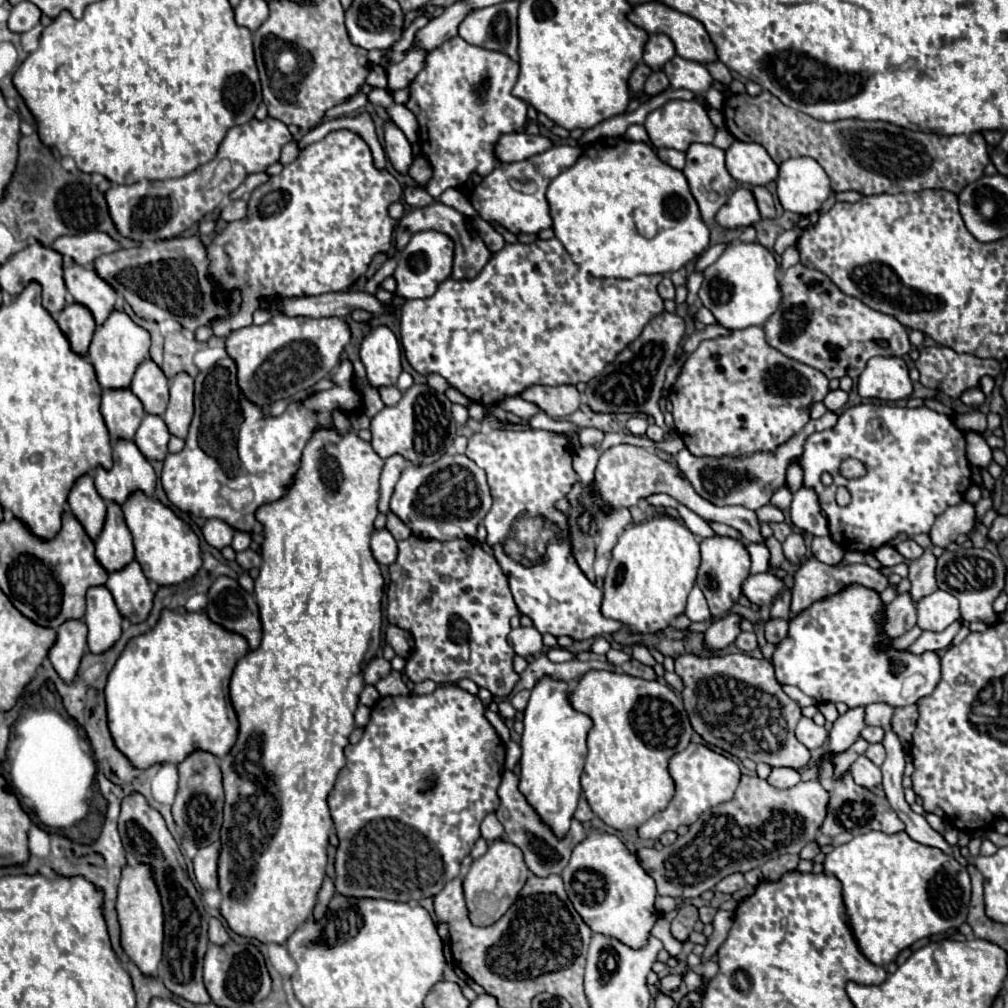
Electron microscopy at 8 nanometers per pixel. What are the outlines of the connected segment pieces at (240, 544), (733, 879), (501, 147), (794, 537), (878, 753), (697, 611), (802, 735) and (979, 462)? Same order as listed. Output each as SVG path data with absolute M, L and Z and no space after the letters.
M236 531L231 543L231 547L236 551L243 551L250 546L251 536L248 533Z
M731 873L731 875L727 875L725 879L721 879L721 881L715 885L717 891L727 893L727 895L731 895L731 893L743 889L743 887L745 887L745 879L743 879L741 873Z
M511 133L503 135L497 143L497 157L501 161L523 161L537 153L543 153L553 147L553 141L543 135L529 135L529 133Z
M791 533L785 541L783 541L783 553L791 563L801 563L801 559L805 557L805 539L801 533Z
M873 743L873 745L869 745L869 749L867 749L867 753L865 753L875 765L881 765L883 761L885 761L885 747L881 745L881 743Z
M693 587L693 589L691 589L689 599L687 599L687 607L685 607L685 615L687 615L691 621L709 621L709 619L711 619L707 601L703 599L703 593L701 593L699 587Z
M801 717L801 721L797 723L797 729L795 729L795 735L797 739L809 749L809 751L815 751L819 747L823 747L823 743L827 741L827 731L825 727L819 727L815 725L811 719L807 717Z
M967 431L965 441L967 441L967 459L975 467L987 467L991 463L991 447L985 441L987 433L975 433Z

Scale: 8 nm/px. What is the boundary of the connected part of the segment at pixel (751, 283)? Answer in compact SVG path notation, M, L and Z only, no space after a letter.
M759 243L727 245L723 255L705 269L705 279L699 289L699 299L715 315L717 323L723 325L725 329L737 331L737 329L747 329L751 325L761 327L781 305L781 289L779 289L779 281L777 281L777 261L775 261L773 253Z

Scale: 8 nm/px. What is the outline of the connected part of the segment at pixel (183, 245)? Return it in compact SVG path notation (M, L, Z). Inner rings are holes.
M179 237L169 241L145 243L133 249L119 249L107 255L101 255L93 267L115 287L115 291L133 307L133 311L149 321L177 319L183 327L195 331L201 325L207 325L215 317L229 317L237 311L239 295L235 295L227 305L213 303L213 289L207 275L207 253L199 237ZM157 279L157 289L155 289Z

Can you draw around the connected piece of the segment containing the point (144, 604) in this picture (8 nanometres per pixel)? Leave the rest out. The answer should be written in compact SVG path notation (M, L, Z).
M137 561L109 573L105 587L111 591L123 617L131 623L141 623L147 619L153 605L153 591Z

